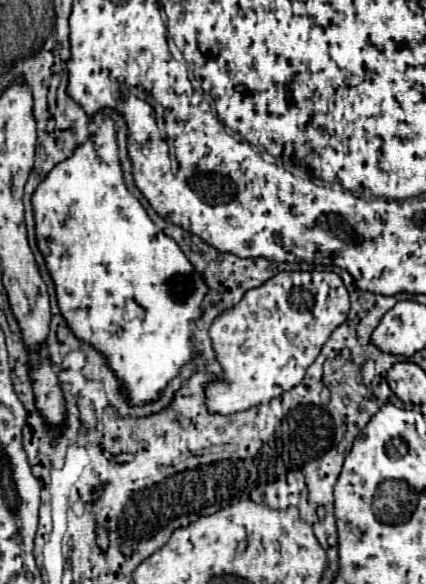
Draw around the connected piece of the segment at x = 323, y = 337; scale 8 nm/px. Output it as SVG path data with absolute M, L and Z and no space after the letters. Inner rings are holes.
M278 272L262 286L248 290L240 304L220 314L210 328L224 382L208 384L208 410L240 412L298 386L330 334L346 322L348 312L348 290L334 272L306 272L306 282L300 272Z

